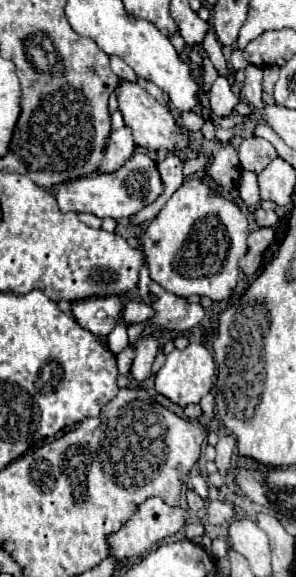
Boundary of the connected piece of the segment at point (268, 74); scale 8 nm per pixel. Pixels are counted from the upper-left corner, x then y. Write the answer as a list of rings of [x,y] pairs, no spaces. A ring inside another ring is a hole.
[[[269,66],[269,68],[265,68],[263,88],[265,88],[267,94],[273,94],[273,86],[275,86],[275,82],[277,82],[277,78],[279,78],[279,68],[277,68],[277,66]]]

